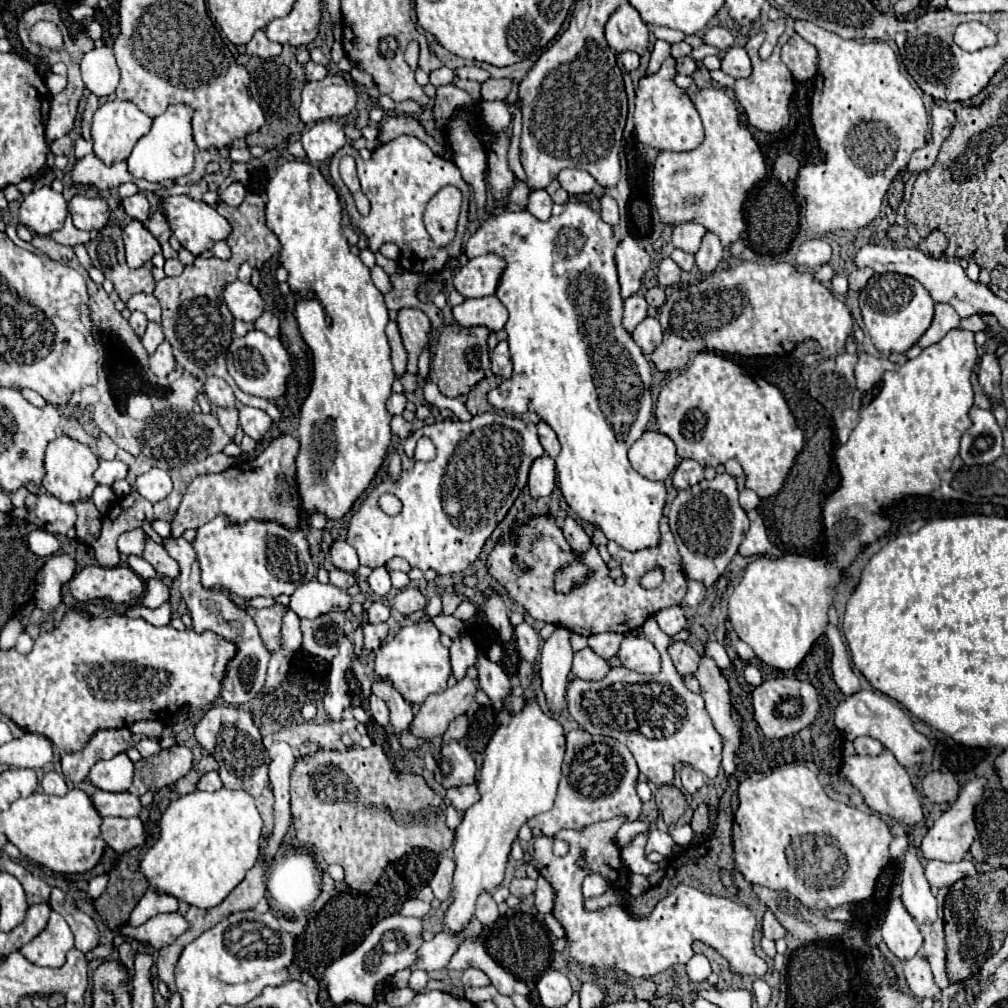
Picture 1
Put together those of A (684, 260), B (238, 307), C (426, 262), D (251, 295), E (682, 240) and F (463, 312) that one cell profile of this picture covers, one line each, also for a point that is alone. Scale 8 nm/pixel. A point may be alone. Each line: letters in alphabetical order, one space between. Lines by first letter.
A
B D
C
E
F

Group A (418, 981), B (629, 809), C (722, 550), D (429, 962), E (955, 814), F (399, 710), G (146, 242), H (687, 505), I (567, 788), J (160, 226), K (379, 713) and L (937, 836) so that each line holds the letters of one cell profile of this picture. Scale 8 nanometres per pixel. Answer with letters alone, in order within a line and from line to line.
A
B I
C H
D
E L
F
G
J
K

